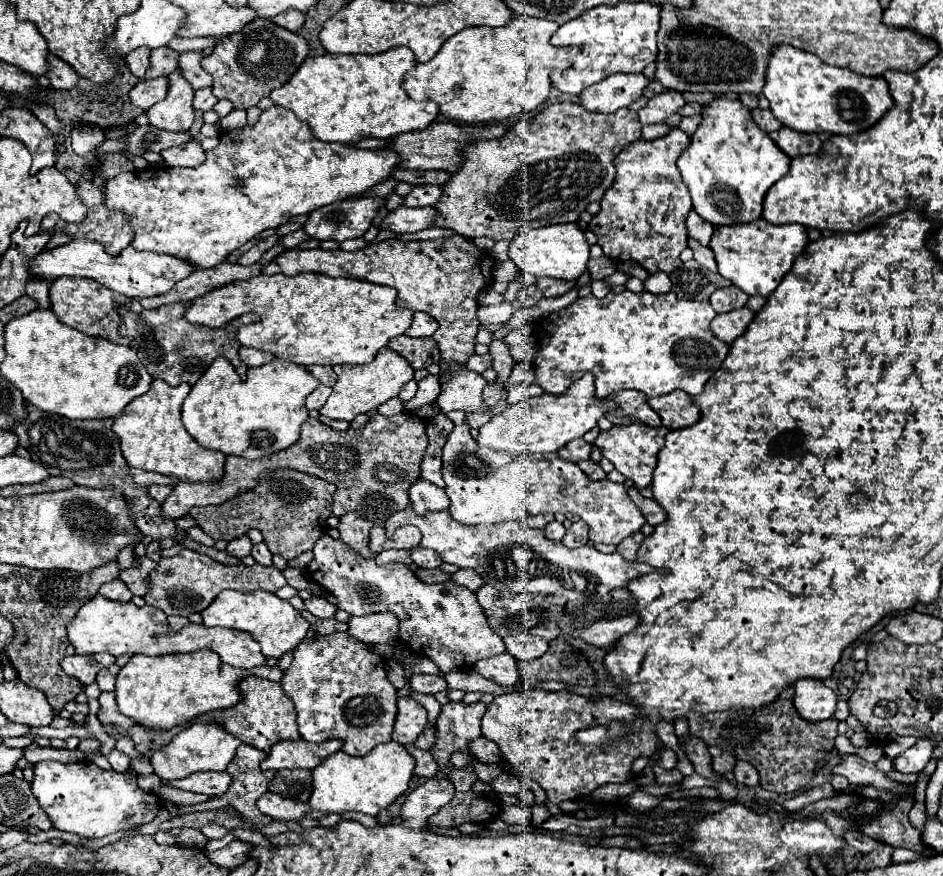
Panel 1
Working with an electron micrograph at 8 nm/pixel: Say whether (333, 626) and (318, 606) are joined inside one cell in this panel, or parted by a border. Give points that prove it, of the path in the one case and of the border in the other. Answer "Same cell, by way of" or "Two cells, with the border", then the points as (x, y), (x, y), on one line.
Two cells, with the border (306, 611), (310, 612), (312, 615), (314, 615), (314, 617), (317, 617), (318, 619), (335, 618)

